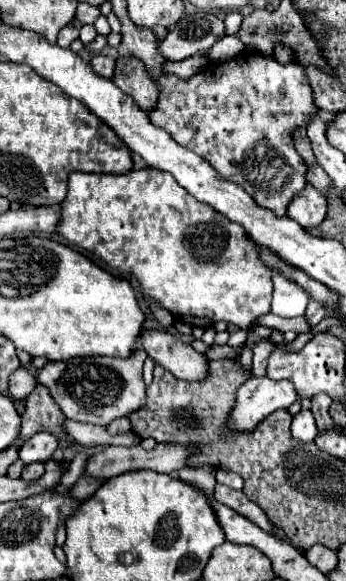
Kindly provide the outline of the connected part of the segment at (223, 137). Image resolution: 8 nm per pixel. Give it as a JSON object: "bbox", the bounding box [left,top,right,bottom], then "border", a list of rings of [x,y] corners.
{"bbox":[149,51,317,217],"border":[[[243,51],[231,61],[207,65],[191,79],[163,75],[159,79],[159,85],[159,105],[153,113],[149,113],[149,119],[171,133],[171,137],[179,145],[195,151],[205,161],[209,161],[223,179],[241,185],[257,205],[263,205],[275,215],[283,217],[295,193],[303,191],[303,187],[307,185],[307,165],[295,151],[295,143],[291,137],[295,129],[307,127],[317,113],[313,89],[309,77],[305,75],[305,69],[297,63],[279,63],[275,57],[263,57],[255,51]]]}

